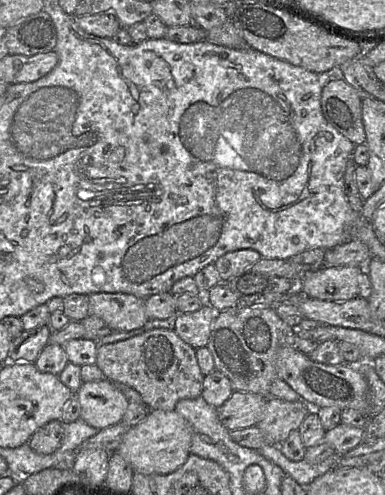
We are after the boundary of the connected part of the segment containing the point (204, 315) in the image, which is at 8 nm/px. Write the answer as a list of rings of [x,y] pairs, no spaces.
[[[205,303],[199,310],[192,313],[178,313],[175,316],[173,331],[193,348],[207,345],[211,324],[220,311]]]

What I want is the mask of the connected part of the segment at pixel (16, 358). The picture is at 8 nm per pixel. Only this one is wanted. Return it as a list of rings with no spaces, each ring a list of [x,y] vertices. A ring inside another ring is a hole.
[[[49,324],[25,330],[13,337],[8,362],[35,362],[43,348],[50,343],[52,329]]]

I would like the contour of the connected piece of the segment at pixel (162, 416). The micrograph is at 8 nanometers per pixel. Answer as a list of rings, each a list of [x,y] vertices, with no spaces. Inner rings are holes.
[[[149,410],[140,423],[127,430],[115,452],[124,458],[134,472],[169,474],[178,469],[189,456],[191,436],[190,424],[175,410]]]

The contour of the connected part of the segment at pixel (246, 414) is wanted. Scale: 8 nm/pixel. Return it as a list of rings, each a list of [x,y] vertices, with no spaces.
[[[233,391],[217,408],[218,418],[229,431],[257,425],[262,418],[266,398],[252,392]]]

